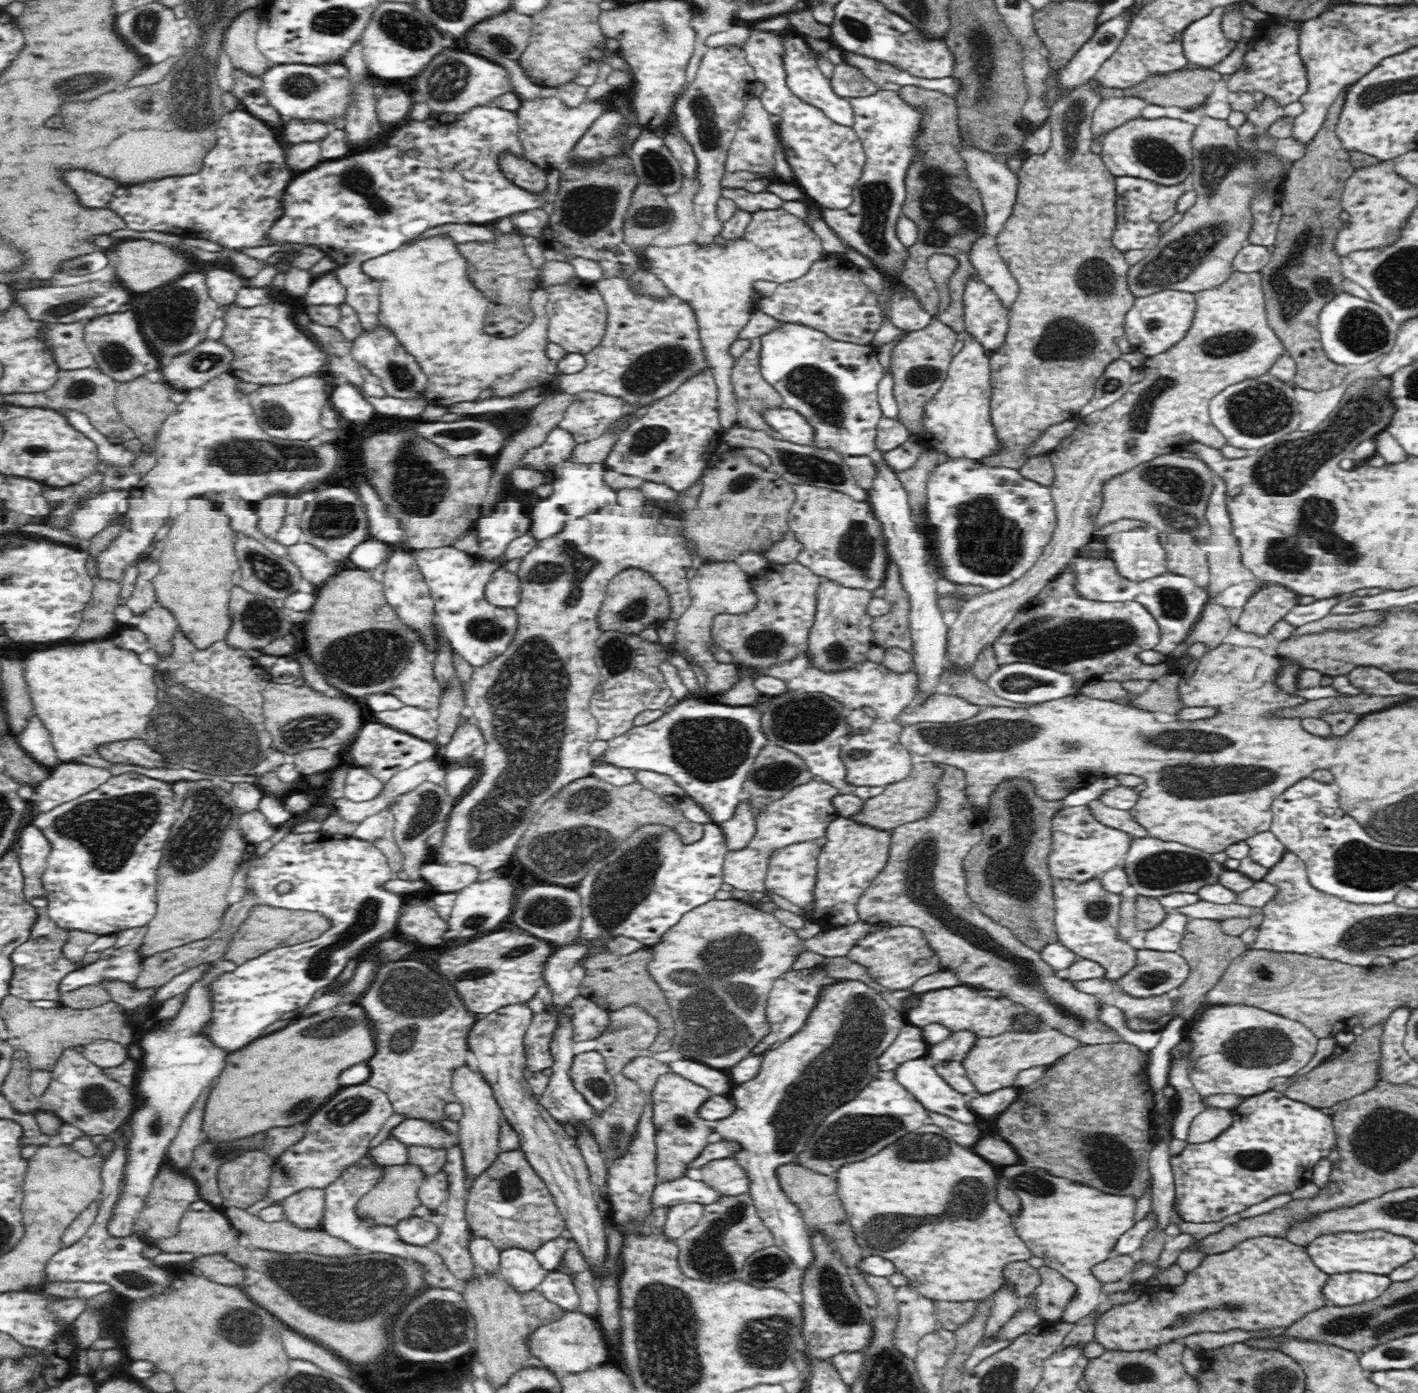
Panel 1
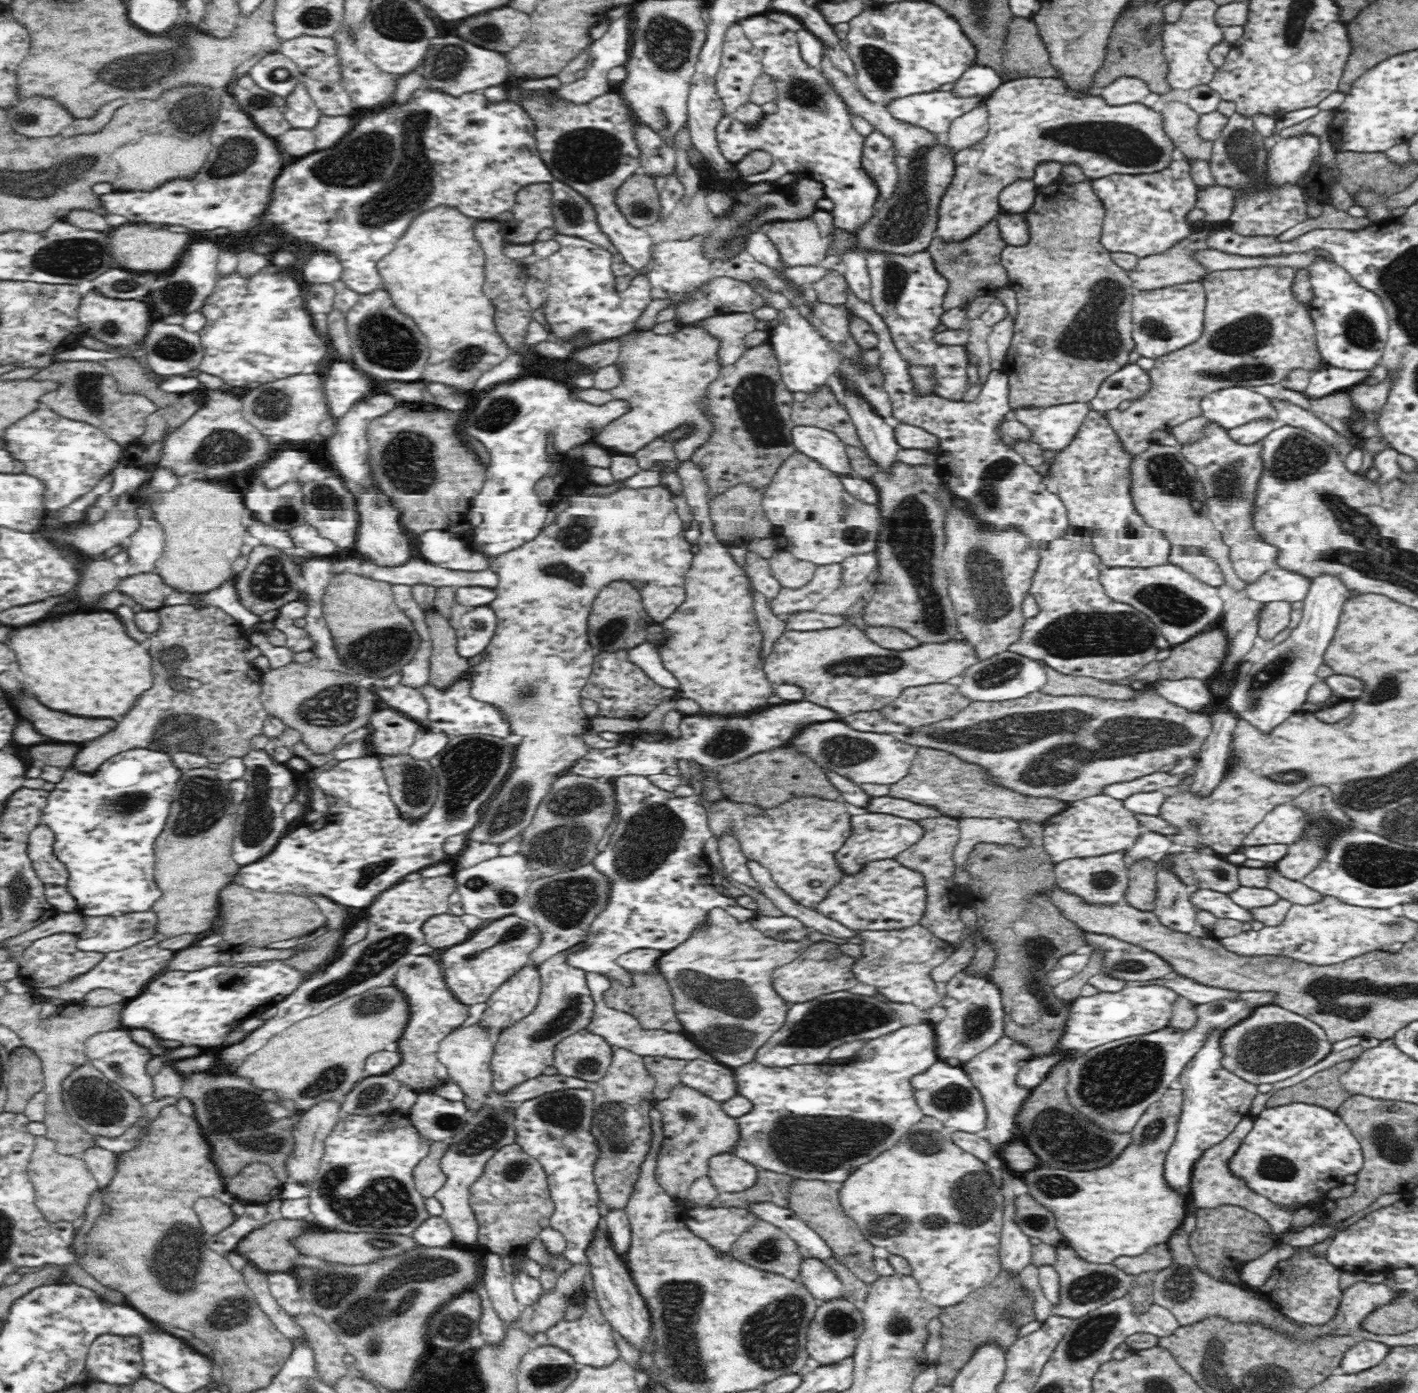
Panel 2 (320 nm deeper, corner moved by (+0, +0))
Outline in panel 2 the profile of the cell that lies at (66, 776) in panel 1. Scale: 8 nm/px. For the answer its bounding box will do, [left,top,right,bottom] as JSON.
[72,604,267,773]

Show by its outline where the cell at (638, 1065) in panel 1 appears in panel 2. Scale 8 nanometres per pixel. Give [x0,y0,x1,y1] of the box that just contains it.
[643,1056,687,1101]

